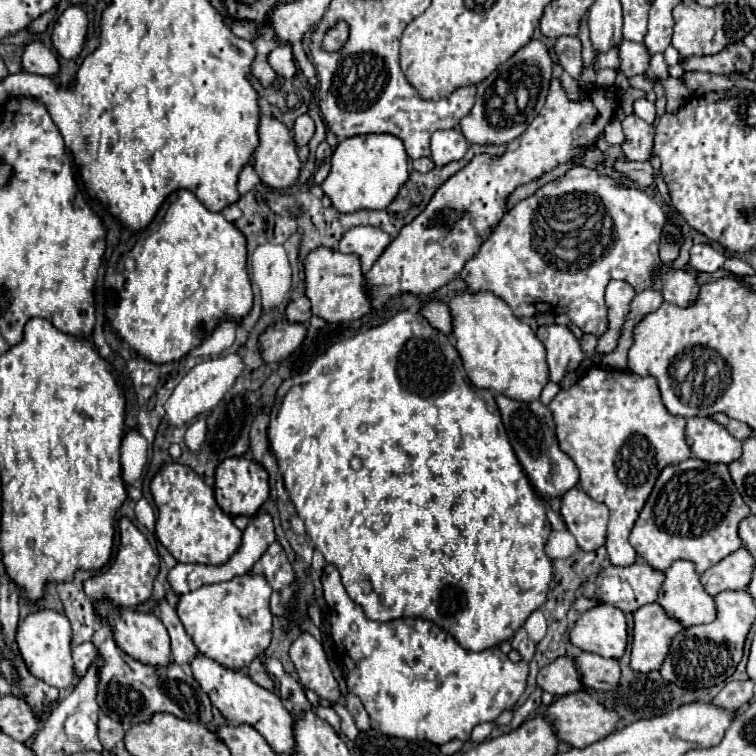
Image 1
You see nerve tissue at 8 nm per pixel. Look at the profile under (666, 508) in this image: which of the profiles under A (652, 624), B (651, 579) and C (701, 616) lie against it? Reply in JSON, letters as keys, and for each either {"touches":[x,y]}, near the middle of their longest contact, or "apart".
{"A":"apart","B":{"touches":[651,565]},"C":{"touches":[685,559]}}

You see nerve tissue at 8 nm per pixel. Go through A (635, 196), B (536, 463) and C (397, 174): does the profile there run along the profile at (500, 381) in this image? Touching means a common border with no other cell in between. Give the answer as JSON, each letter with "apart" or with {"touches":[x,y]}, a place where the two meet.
{"A":{"touches":[498,297]},"B":{"touches":[516,399]},"C":"apart"}

